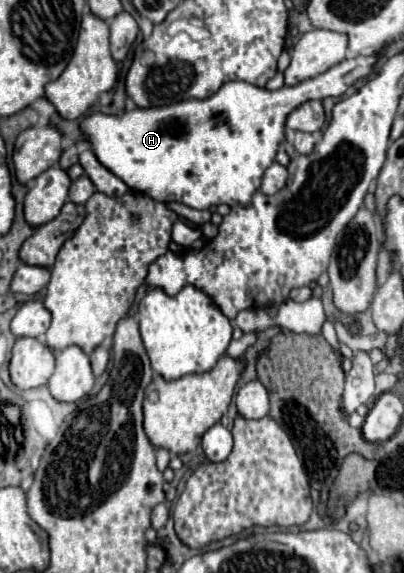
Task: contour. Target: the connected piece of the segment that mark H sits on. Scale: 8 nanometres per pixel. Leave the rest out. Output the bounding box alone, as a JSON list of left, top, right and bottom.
[81,54,375,210]

